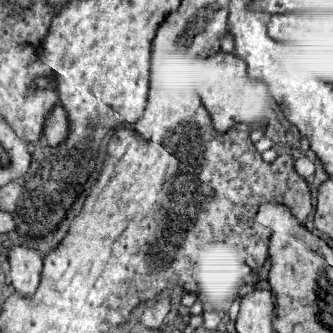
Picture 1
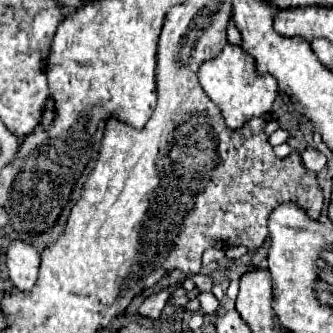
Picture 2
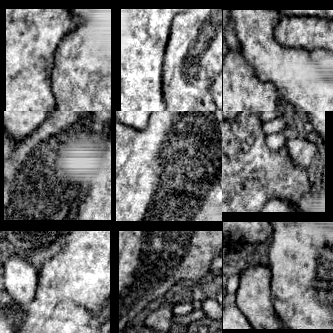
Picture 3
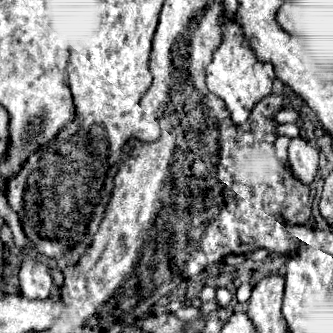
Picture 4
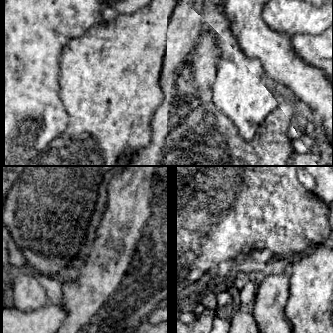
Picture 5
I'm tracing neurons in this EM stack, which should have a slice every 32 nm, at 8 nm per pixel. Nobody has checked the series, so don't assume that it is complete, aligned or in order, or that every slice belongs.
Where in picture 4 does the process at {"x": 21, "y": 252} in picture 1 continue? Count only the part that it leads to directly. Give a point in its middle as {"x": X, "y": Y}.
{"x": 35, "y": 283}

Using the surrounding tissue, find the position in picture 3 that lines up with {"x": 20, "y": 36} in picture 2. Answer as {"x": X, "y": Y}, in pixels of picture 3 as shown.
{"x": 25, "y": 44}

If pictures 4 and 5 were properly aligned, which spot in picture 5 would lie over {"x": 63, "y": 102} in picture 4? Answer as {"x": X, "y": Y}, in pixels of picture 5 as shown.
{"x": 55, "y": 109}

